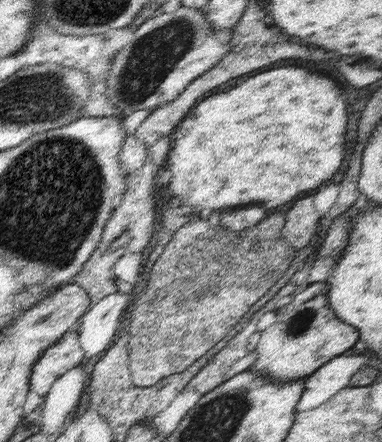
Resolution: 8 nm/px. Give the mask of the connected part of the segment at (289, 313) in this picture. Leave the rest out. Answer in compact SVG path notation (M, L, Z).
M326 282L308 284L295 293L290 303L277 308L276 321L261 331L255 350L258 358L248 370L276 383L290 383L296 379L306 379L332 357L360 345L356 343L358 331L344 323L330 307L328 291Z

